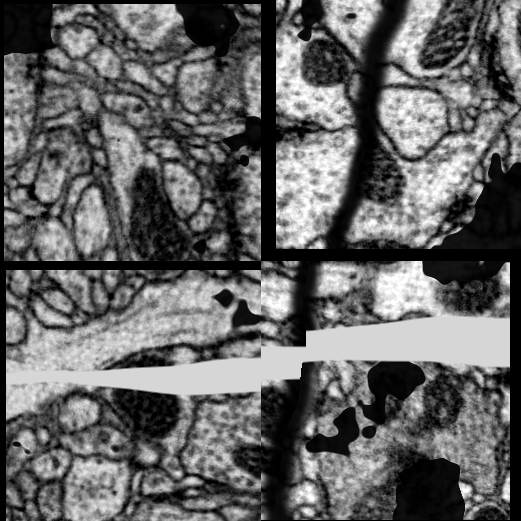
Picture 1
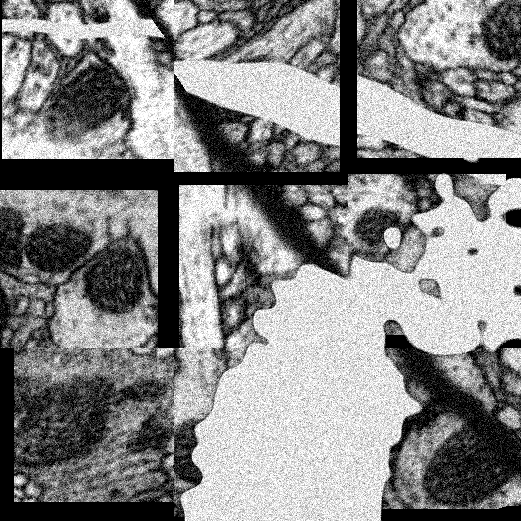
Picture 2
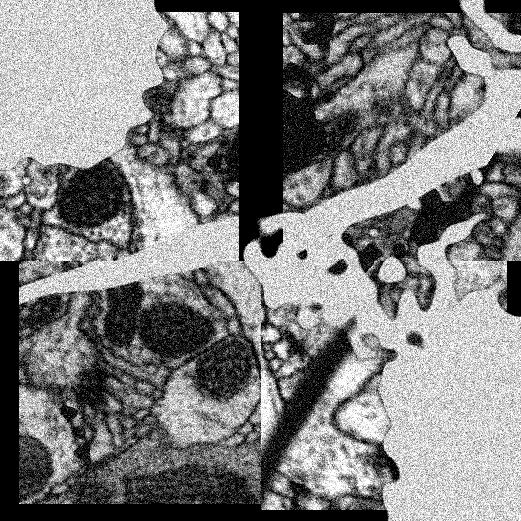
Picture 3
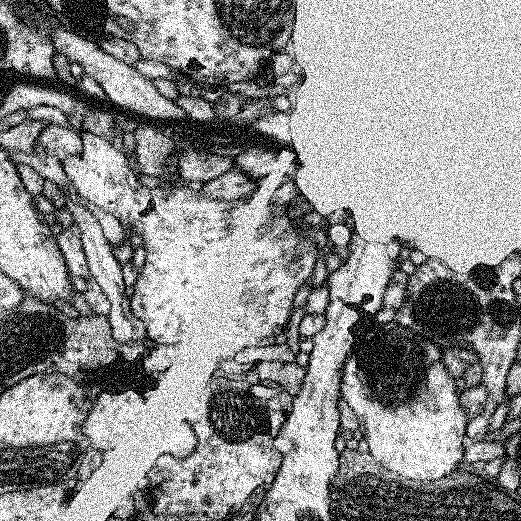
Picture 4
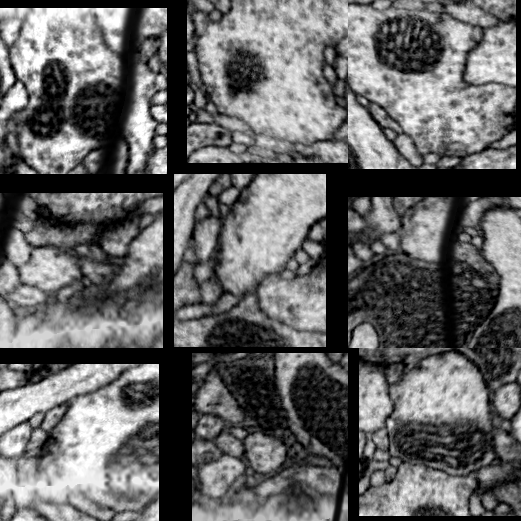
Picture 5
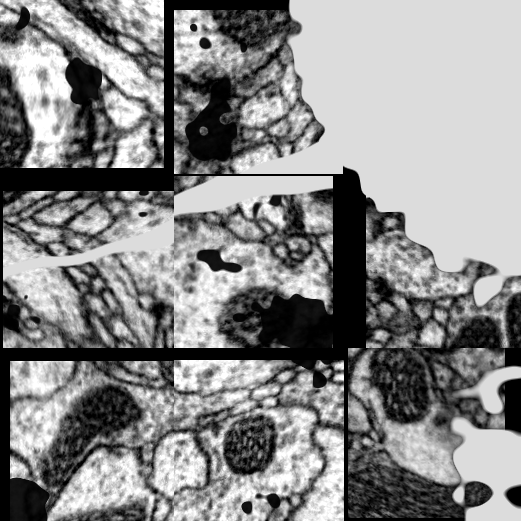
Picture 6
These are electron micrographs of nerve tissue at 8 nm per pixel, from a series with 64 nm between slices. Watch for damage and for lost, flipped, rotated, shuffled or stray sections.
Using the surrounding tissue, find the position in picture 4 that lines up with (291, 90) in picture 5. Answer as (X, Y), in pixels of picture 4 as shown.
(172, 294)

